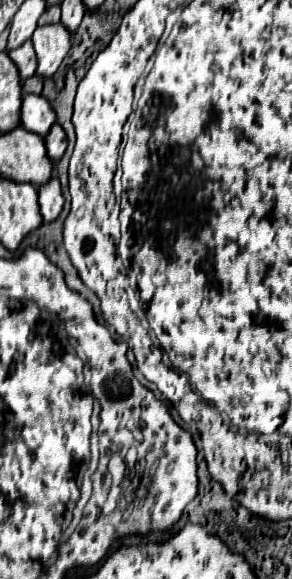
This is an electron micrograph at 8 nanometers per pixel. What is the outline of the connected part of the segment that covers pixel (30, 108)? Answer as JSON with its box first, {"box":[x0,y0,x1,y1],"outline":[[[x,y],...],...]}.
{"box":[22,94,56,136],"outline":[[[26,94],[22,100],[22,126],[38,136],[48,136],[50,126],[56,122],[54,110],[44,96]]]}

